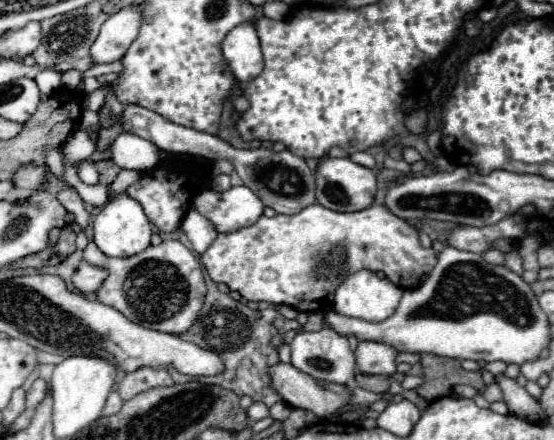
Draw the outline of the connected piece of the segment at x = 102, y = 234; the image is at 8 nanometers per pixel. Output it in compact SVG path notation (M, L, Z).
M118 193L108 203L104 203L94 221L94 243L108 257L130 257L144 251L150 245L150 235L152 225L144 215L142 205L128 193Z

